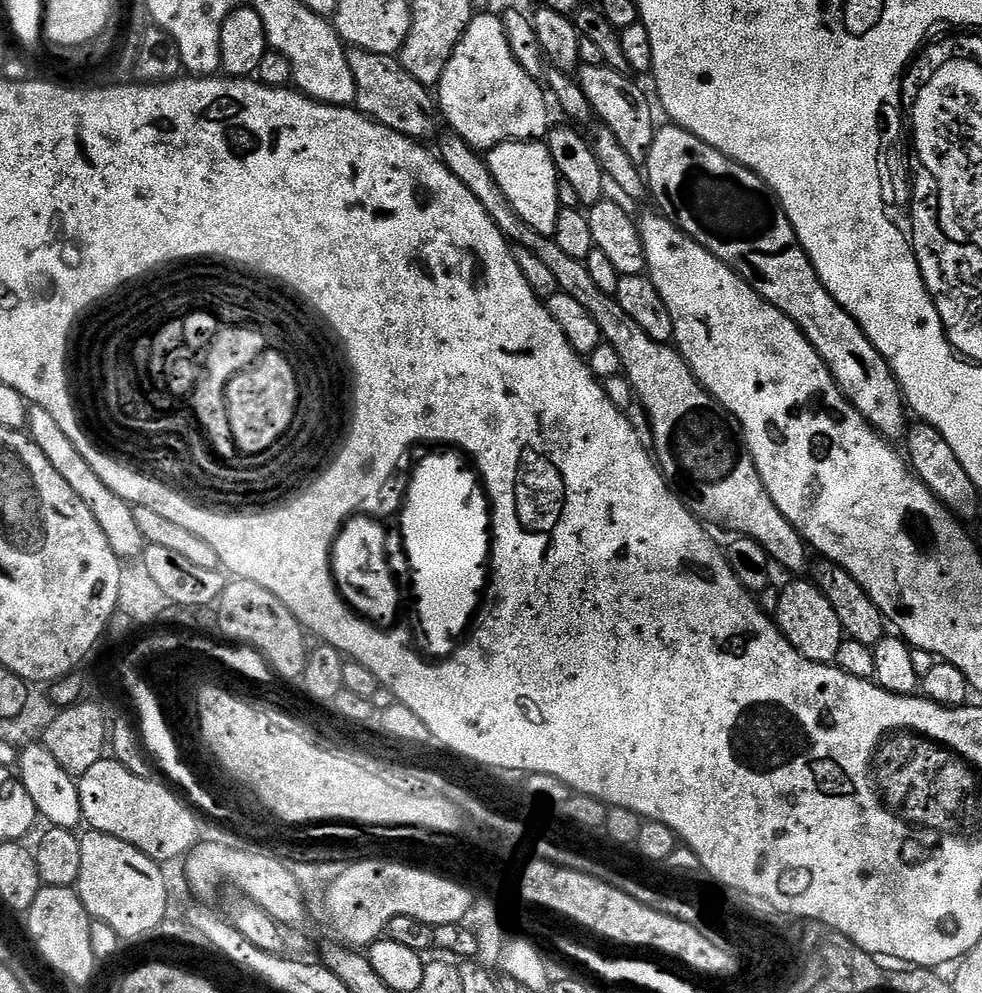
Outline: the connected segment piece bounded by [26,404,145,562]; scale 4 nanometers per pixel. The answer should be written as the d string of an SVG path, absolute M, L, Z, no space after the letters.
M33 404L29 407L26 432L32 437L38 450L46 454L50 466L54 466L58 474L62 474L66 486L70 486L70 490L74 490L74 494L78 494L78 498L82 498L82 502L90 506L90 514L94 514L98 526L102 526L102 534L106 534L106 542L110 542L110 550L114 550L114 554L124 562L134 559L135 556L136 559L143 557L145 543L142 538L142 529L138 527L138 522L134 519L133 505L118 498L118 494L114 494L114 490L110 490L110 486L106 486L106 482L102 482L102 478L94 474L90 462L86 462L82 454L78 454L74 442L66 438L62 426L58 426L58 422L54 422L54 418L46 410L42 410L42 406Z

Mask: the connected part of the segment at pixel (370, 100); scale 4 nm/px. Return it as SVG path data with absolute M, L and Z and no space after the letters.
M361 48L347 49L350 62L350 74L354 74L356 87L355 107L376 123L386 126L403 136L424 138L428 131L435 126L432 117L434 100L428 97L429 89L420 84L400 65L396 56L383 56L367 52Z

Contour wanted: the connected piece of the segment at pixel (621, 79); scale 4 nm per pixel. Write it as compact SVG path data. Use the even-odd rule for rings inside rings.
M604 64L583 65L578 72L578 83L580 89L586 94L590 102L595 119L603 127L618 138L618 146L630 154L630 158L637 166L643 165L650 154L650 142L654 142L657 121L652 121L652 108L644 97L644 92L631 80L631 75L623 72L615 72Z

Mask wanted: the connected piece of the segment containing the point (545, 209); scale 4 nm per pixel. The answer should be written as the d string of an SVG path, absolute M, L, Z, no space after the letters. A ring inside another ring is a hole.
M511 140L491 149L486 156L494 182L506 194L510 206L538 234L555 237L556 223L560 213L558 202L558 182L561 177L556 171L556 163L550 154L547 143L534 140Z

